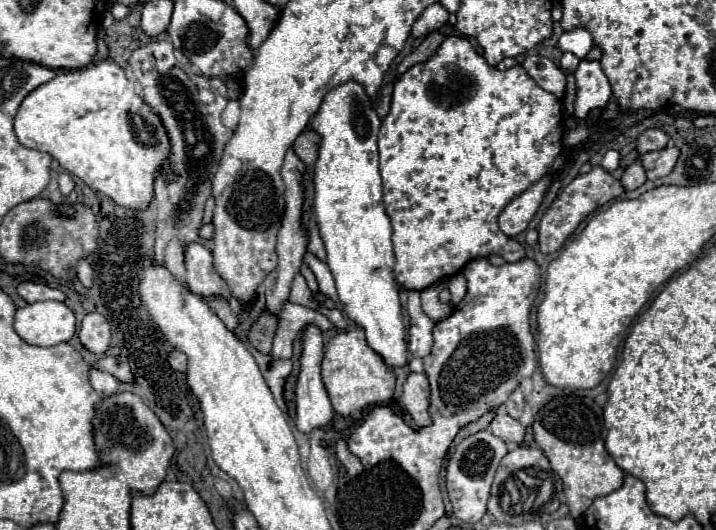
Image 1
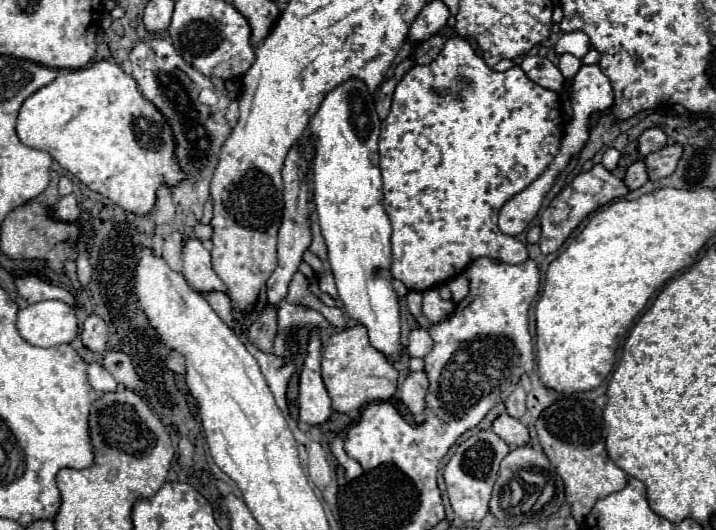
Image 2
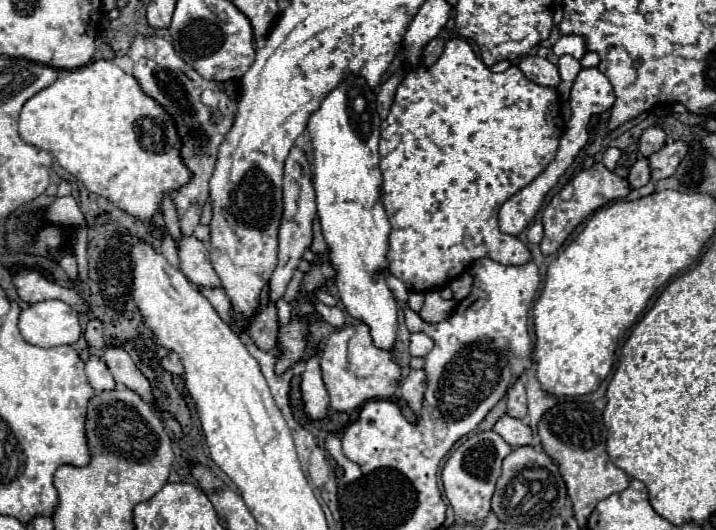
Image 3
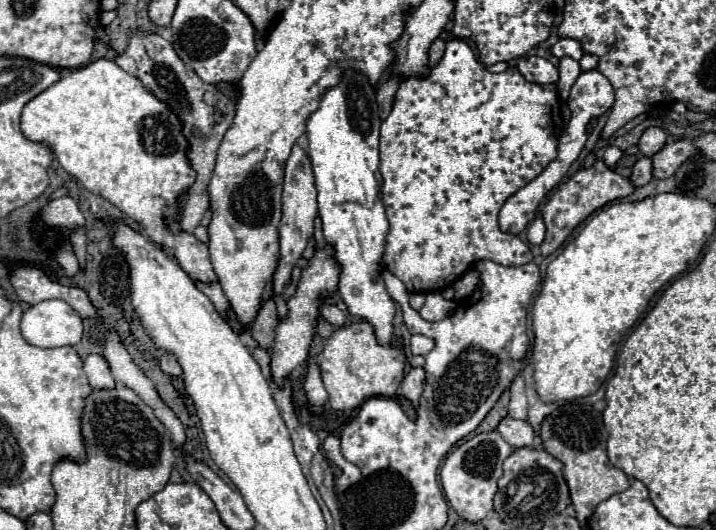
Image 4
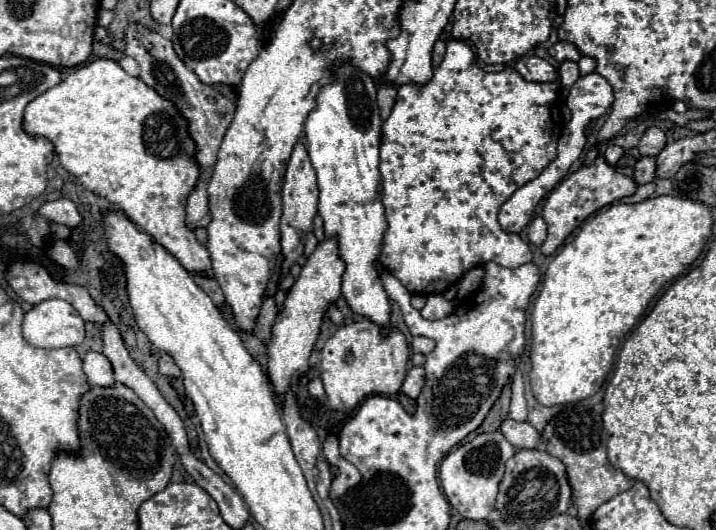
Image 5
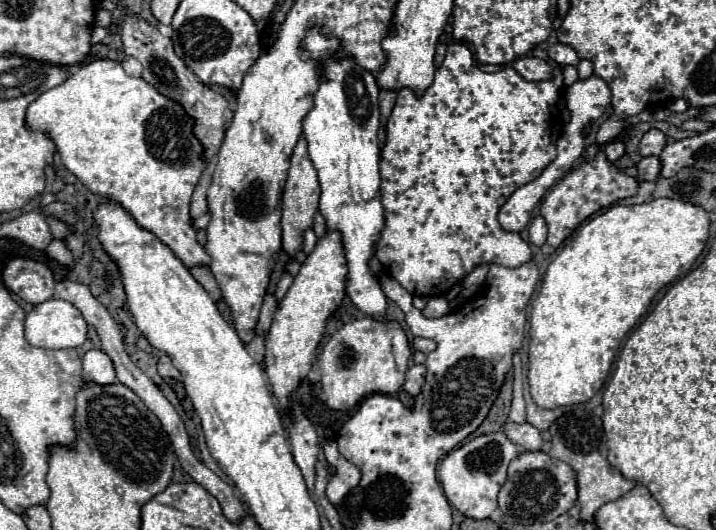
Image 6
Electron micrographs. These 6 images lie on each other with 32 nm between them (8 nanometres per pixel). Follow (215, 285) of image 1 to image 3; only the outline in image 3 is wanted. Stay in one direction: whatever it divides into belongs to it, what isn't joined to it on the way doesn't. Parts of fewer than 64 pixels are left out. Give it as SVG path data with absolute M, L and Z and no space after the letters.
M180 236L176 242L180 270L196 286L220 286L220 280L210 264L208 248L194 236Z

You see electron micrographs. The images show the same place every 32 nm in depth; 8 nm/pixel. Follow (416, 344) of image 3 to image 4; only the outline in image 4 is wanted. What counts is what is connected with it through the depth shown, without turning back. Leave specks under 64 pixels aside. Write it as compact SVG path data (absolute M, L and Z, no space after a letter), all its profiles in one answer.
M412 336L412 344L410 344L410 350L412 354L420 354L420 356L426 356L430 350L434 348L434 340L428 338L428 336Z

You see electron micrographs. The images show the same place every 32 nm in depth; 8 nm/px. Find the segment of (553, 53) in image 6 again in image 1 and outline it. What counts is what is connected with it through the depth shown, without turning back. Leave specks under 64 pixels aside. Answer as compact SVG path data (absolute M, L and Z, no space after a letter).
M574 28L570 32L564 32L558 40L560 52L572 52L580 60L590 52L592 48L592 36L584 28Z

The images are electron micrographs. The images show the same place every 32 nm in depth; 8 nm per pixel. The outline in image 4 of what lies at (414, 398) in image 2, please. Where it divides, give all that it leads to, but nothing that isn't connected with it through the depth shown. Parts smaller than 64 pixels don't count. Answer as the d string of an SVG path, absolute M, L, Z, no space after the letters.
M412 368L400 386L400 394L406 396L414 406L418 406L422 388L424 388L424 368Z

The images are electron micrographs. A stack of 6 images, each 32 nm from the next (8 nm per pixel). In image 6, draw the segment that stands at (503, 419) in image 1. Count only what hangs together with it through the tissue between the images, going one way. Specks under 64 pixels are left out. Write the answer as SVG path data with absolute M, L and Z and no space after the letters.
M506 422L506 436L516 444L520 446L522 450L528 450L528 452L536 452L536 450L542 450L542 446L546 444L542 432L538 428L534 428L532 424L514 424L514 422Z

